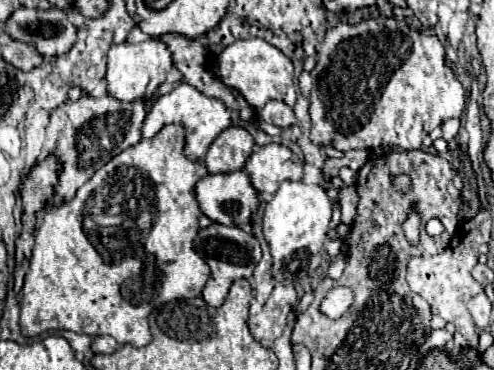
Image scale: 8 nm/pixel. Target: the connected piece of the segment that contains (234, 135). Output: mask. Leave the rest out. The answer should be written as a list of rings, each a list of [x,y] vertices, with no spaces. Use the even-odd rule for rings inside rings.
[[[228,127],[210,145],[210,149],[208,149],[206,157],[204,157],[204,163],[206,163],[206,167],[208,167],[210,173],[238,171],[238,169],[242,169],[246,165],[246,159],[252,155],[252,149],[254,149],[254,139],[252,139],[252,135],[244,127]]]

